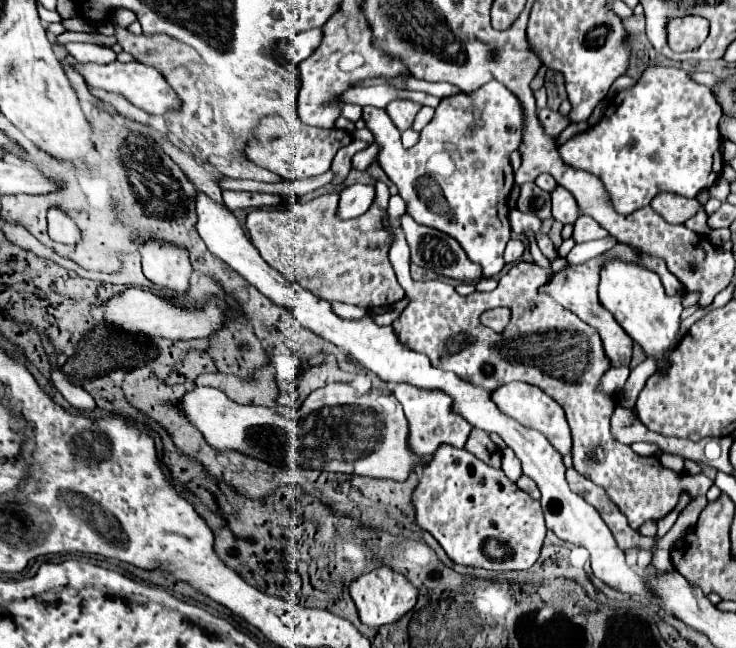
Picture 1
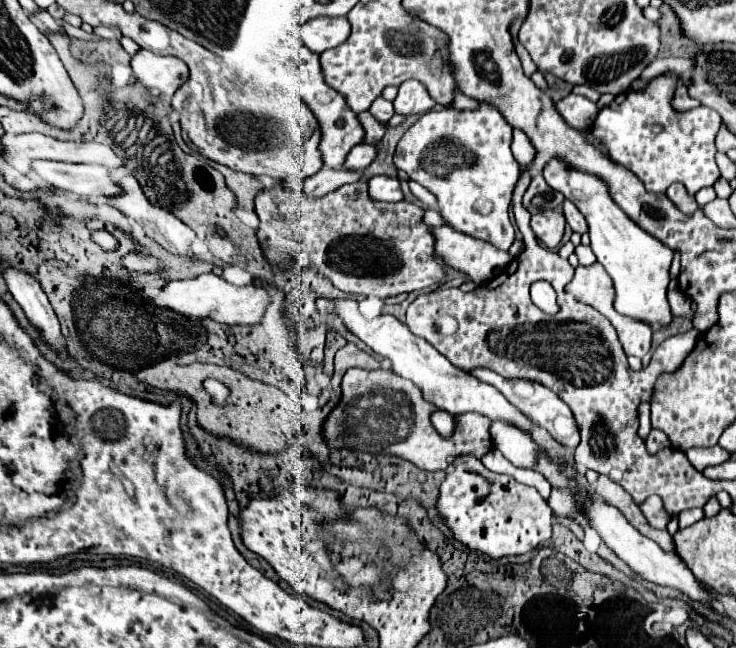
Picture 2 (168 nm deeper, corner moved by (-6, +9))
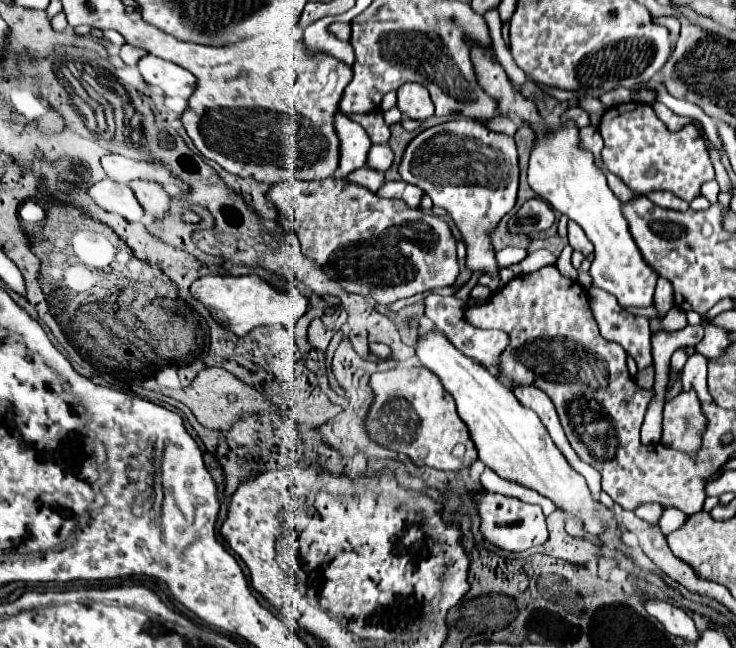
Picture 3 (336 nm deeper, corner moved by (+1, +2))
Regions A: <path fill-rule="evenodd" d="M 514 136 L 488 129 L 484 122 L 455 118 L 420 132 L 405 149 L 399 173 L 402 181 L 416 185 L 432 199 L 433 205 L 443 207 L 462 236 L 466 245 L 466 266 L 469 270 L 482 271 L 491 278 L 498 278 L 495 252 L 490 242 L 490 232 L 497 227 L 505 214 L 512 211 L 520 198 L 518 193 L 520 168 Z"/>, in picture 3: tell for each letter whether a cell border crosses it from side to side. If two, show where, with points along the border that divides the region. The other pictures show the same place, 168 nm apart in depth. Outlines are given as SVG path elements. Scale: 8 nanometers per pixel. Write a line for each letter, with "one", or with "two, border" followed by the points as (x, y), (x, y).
A: one

